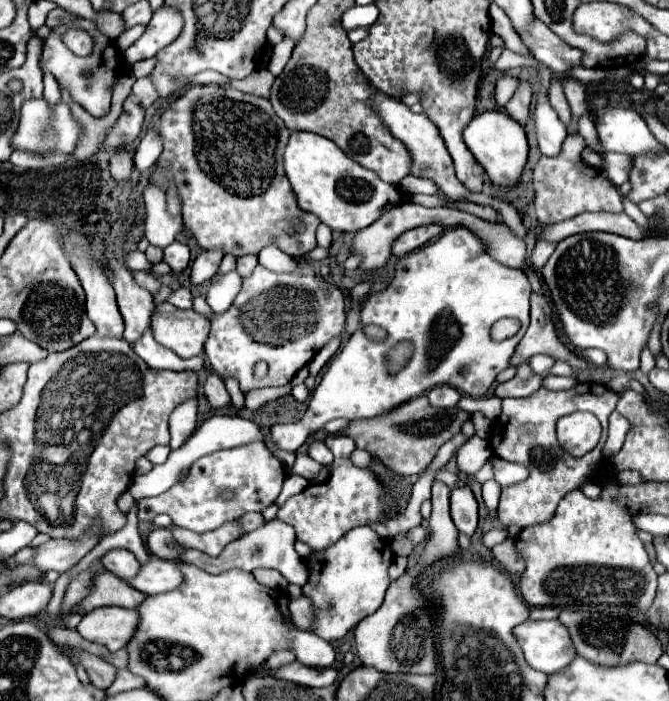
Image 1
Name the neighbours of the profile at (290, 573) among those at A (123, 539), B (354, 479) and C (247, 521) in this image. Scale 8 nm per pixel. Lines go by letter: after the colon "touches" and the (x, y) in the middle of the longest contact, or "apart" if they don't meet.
A: apart
B: touches (288, 524)
C: touches (254, 529)

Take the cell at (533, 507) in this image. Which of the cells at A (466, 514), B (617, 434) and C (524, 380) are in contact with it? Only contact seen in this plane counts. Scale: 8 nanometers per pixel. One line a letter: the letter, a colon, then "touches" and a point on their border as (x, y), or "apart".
A: apart
B: touches (605, 439)
C: touches (523, 396)

